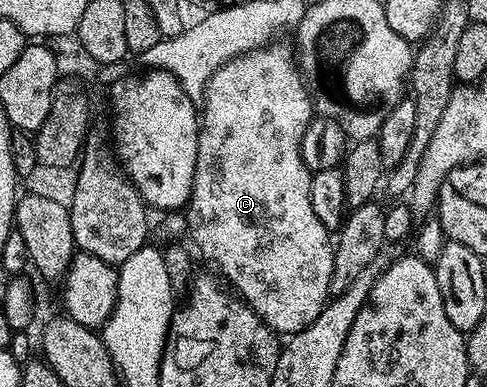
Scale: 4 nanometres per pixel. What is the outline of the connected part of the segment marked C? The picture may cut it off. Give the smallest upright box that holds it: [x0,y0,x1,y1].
[186,42,335,334]

